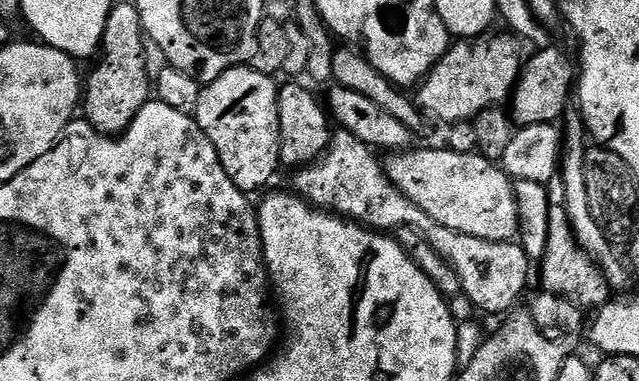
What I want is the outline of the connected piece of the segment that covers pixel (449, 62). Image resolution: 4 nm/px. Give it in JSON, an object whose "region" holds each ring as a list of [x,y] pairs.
{"region":[[[505,35],[451,43],[449,50],[417,89],[416,100],[421,111],[449,126],[473,121],[475,116],[487,112],[491,106],[505,105],[513,97],[514,85],[524,67],[523,57],[514,56],[515,37]]]}

